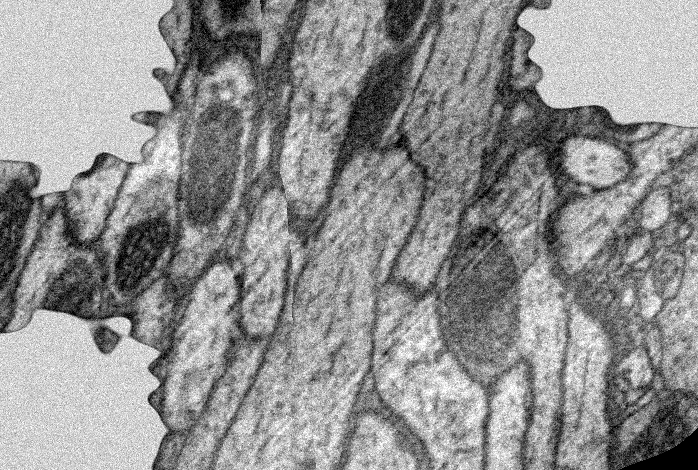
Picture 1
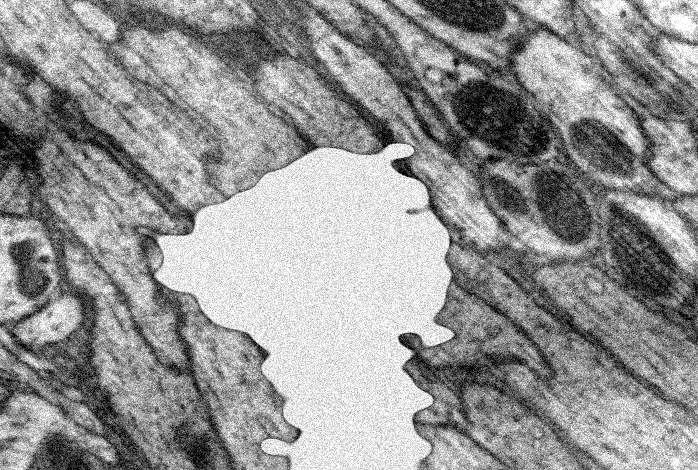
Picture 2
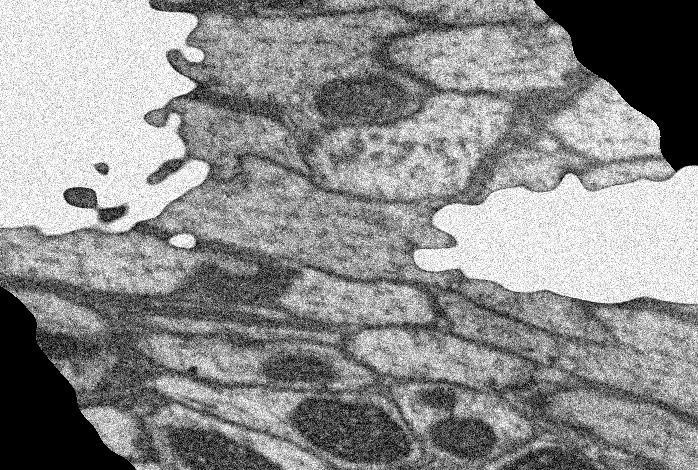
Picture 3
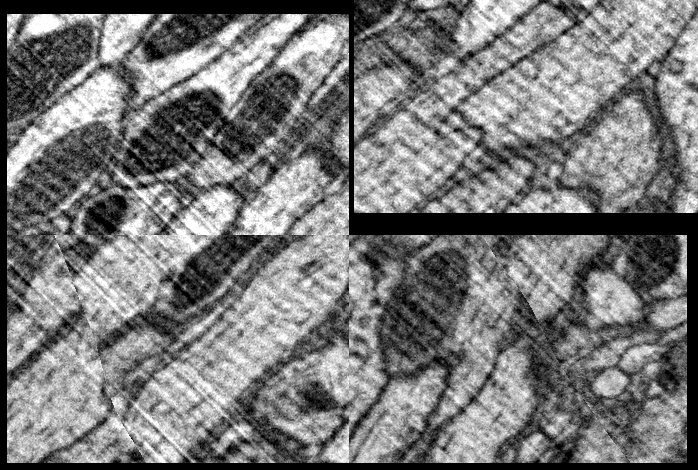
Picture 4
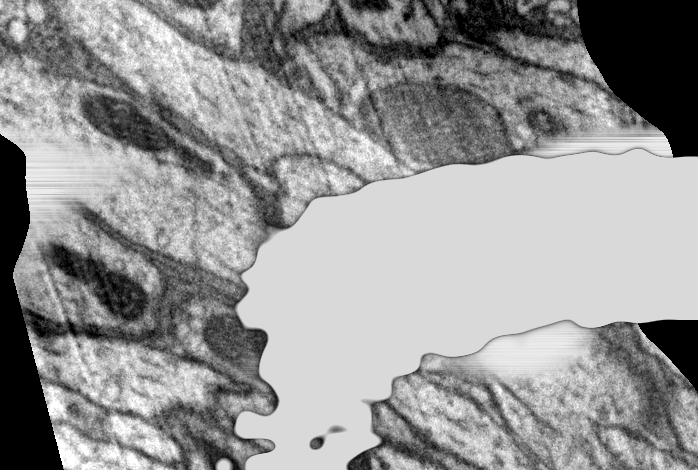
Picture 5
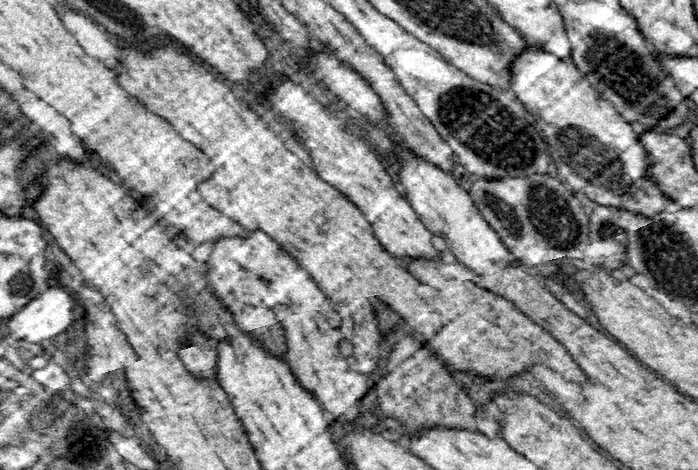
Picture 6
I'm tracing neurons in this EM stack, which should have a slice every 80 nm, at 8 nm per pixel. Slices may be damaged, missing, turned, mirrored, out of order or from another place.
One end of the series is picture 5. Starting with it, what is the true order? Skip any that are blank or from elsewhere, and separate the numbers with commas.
5, 1, 4, 3, 6, 2

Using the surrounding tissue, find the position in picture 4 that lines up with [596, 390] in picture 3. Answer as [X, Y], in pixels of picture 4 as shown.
[425, 79]

